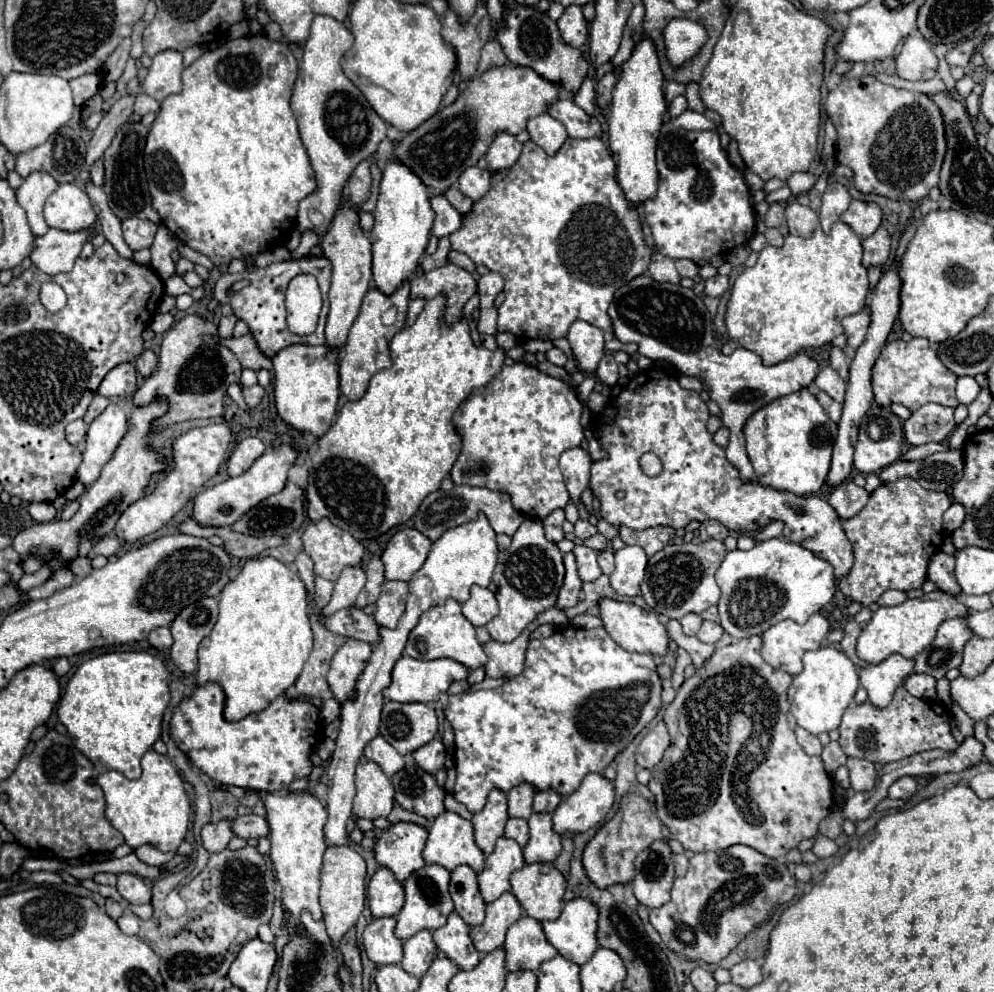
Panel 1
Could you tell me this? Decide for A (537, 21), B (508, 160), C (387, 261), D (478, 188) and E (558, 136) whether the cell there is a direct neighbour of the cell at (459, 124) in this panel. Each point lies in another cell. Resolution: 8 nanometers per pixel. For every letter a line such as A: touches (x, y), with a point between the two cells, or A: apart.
A: touches (536, 73)
B: touches (494, 137)
C: touches (414, 174)
D: touches (463, 172)
E: touches (533, 117)

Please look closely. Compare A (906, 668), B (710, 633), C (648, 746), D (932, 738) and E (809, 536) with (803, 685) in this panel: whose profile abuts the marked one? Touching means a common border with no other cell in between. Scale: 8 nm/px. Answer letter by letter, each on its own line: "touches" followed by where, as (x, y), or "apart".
A: touches (858, 676)
B: apart
C: apart
D: touches (843, 714)
E: apart

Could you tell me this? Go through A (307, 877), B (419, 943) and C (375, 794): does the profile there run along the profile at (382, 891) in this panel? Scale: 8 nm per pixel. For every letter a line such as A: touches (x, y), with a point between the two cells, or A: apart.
A: apart
B: apart
C: apart

